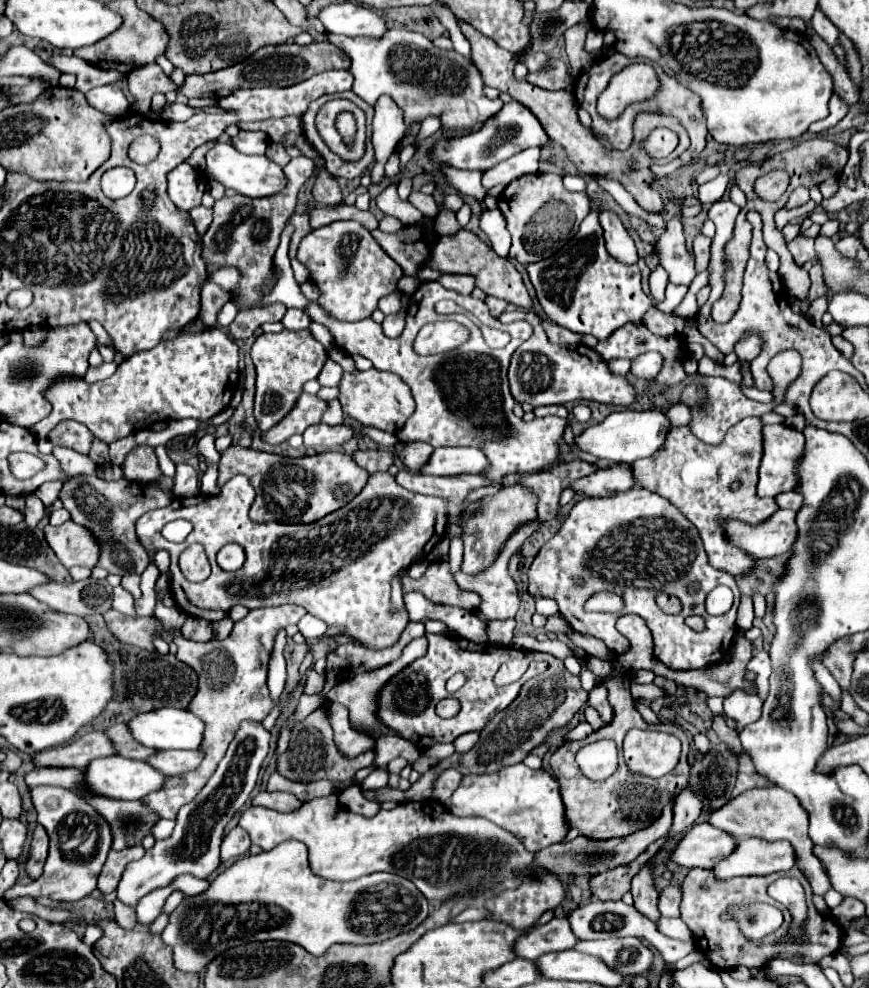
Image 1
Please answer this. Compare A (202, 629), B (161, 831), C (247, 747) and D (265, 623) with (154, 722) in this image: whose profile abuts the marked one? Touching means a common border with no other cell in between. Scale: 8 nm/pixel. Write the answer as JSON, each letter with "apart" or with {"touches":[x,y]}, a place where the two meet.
{"A":"apart","B":"apart","C":"apart","D":{"touches":[200,720]}}

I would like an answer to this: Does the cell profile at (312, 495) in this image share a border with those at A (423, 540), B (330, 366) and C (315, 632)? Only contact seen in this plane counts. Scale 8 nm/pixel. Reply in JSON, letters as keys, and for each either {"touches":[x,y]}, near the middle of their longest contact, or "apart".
{"A":{"touches":[325,514]},"B":"apart","C":"apart"}

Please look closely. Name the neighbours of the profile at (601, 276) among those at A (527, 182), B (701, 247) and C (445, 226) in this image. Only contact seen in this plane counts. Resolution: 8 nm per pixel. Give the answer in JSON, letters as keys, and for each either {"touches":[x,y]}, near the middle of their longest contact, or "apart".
{"A":{"touches":[563,244]},"B":"apart","C":"apart"}

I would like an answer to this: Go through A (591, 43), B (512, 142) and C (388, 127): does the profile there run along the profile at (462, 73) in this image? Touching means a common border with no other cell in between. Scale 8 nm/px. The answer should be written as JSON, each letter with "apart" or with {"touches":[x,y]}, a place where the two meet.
{"A":"apart","B":{"touches":[493,114]},"C":{"touches":[396,104]}}

